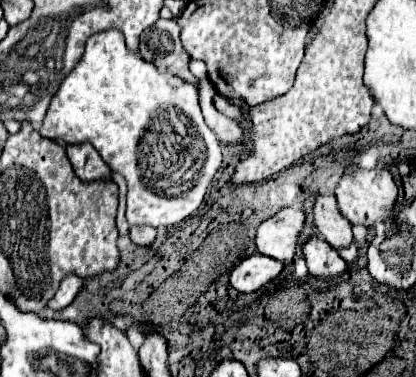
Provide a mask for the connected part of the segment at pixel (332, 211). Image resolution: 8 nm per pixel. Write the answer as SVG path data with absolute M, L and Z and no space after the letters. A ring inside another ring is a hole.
M320 194L314 204L314 224L332 248L348 248L354 242L352 224L340 214L334 196Z

